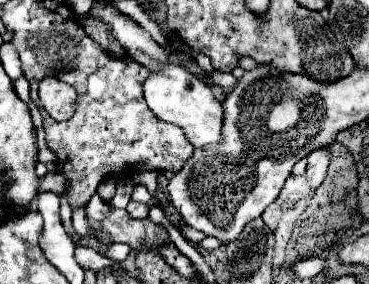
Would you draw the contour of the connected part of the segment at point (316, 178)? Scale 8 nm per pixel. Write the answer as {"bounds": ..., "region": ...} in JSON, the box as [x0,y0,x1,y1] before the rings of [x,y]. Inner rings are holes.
{"bounds":[306,149,330,187],"region":[[[316,149],[314,153],[308,155],[306,177],[308,177],[312,187],[322,185],[326,171],[328,171],[328,165],[330,165],[330,149]]]}

